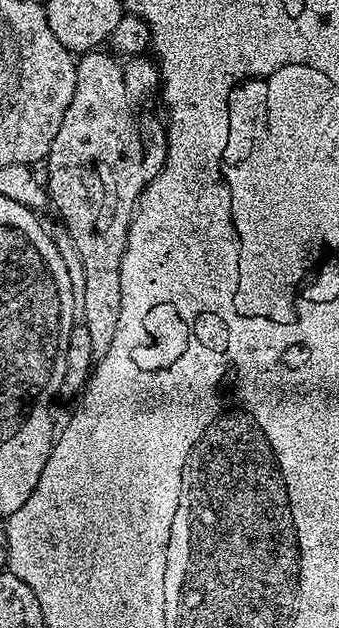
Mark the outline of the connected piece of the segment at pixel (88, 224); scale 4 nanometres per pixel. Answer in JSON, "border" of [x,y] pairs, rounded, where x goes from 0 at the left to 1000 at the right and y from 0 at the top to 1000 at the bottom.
{"border":[[[283,78],[277,81],[263,81],[230,89],[221,115],[227,116],[227,135],[215,142],[215,161],[204,161],[204,174],[192,174],[192,186],[180,191],[180,205],[168,205],[168,218],[156,218],[156,231],[145,237],[145,244],[139,245],[139,252],[133,255],[133,264],[139,264],[139,285],[133,279],[133,296],[139,301],[139,307],[145,312],[147,328],[156,331],[165,330],[174,334],[174,342],[186,347],[183,360],[192,363],[201,377],[209,379],[209,389],[221,392],[221,406],[227,408],[227,414],[233,412],[233,419],[245,424],[245,457],[239,451],[239,514],[242,519],[251,519],[263,524],[263,530],[274,537],[274,562],[286,568],[298,568],[307,562],[322,556],[322,549],[333,543],[333,530],[345,530],[345,511],[357,511],[357,416],[363,414],[363,404],[369,403],[369,396],[375,395],[375,373],[381,371],[381,365],[386,363],[386,349],[398,344],[398,328],[410,323],[410,315],[416,314],[416,307],[425,301],[431,301],[437,291],[448,291],[454,285],[463,282],[463,275],[475,275],[475,269],[487,263],[487,250],[493,248],[493,205],[484,196],[484,191],[475,188],[469,191],[469,183],[454,177],[457,164],[463,170],[463,159],[475,151],[475,127],[469,123],[469,110],[466,105],[442,92],[425,91],[419,86],[407,88],[342,88],[316,78]]]}

